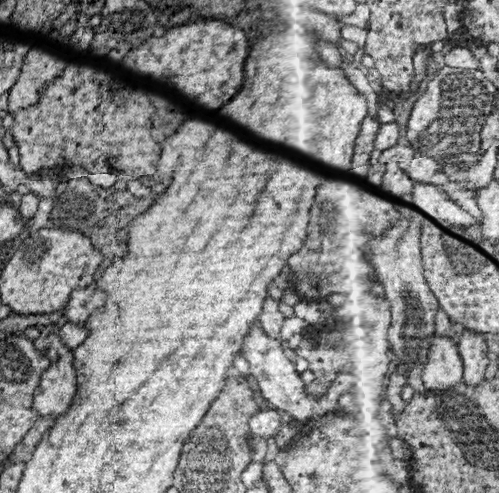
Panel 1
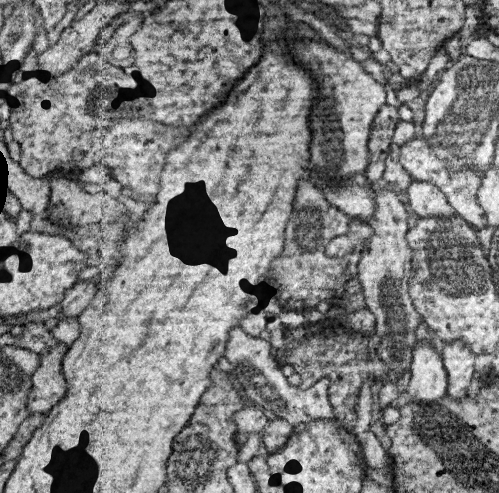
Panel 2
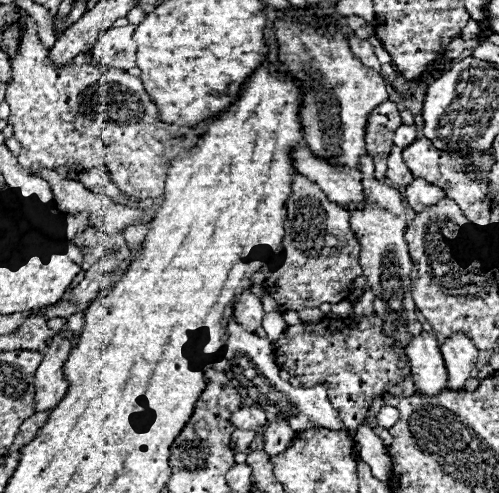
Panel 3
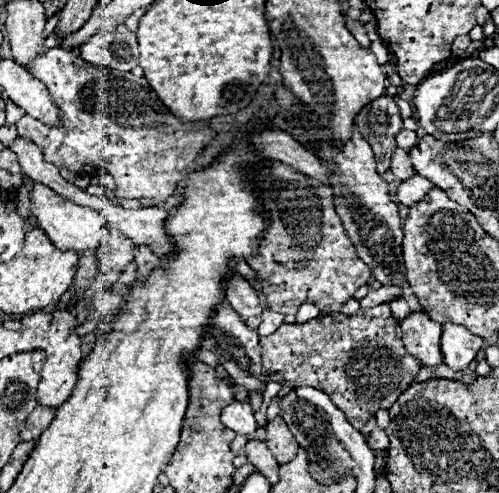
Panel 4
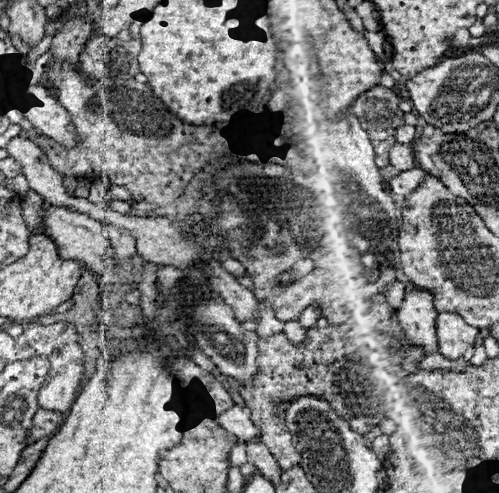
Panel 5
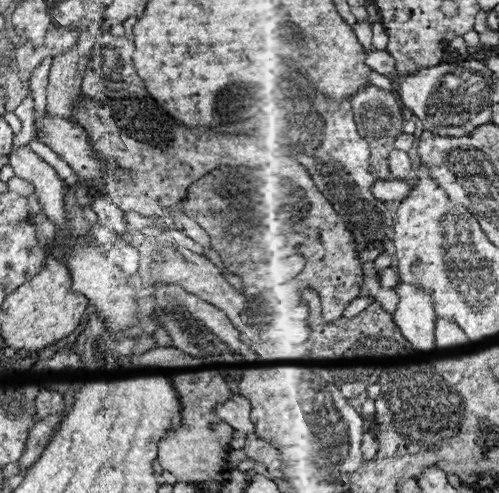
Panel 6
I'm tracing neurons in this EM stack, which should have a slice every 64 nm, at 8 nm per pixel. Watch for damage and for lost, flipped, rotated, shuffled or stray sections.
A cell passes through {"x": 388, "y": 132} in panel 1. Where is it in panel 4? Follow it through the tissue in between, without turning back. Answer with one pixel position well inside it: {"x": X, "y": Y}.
{"x": 407, "y": 140}

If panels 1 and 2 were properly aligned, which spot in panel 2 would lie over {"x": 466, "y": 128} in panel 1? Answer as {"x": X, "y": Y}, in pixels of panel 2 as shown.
{"x": 481, "y": 123}

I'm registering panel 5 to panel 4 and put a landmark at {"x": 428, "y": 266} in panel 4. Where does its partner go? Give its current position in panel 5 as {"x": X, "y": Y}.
{"x": 426, "y": 259}

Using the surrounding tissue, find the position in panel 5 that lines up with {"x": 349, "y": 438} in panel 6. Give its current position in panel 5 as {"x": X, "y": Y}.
{"x": 359, "y": 470}

